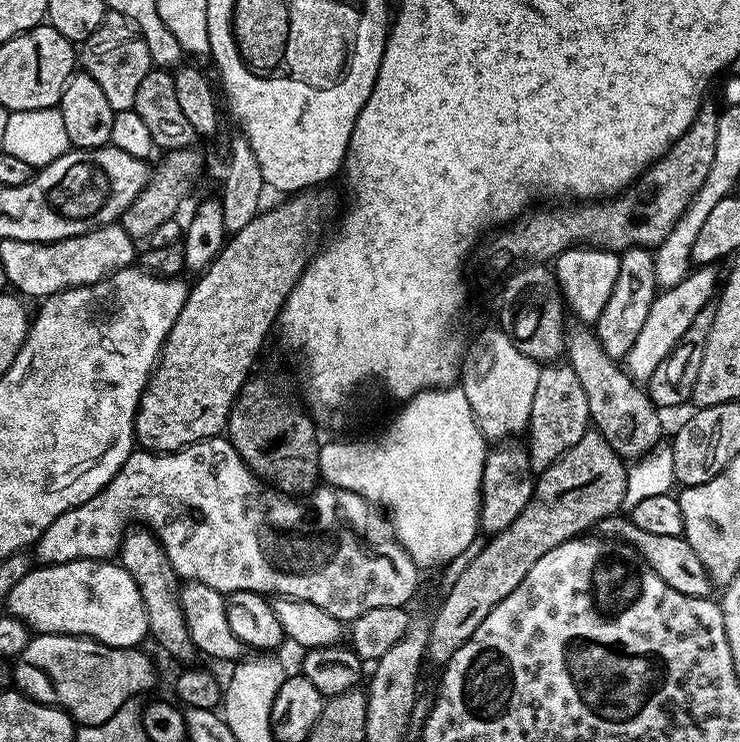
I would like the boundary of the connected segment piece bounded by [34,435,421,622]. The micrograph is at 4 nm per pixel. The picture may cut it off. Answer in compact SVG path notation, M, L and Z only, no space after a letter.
M223 435L212 436L210 439L200 440L196 444L188 444L184 448L179 448L176 452L133 451L127 462L120 467L120 471L116 473L115 478L97 496L82 502L76 508L66 510L66 514L59 516L45 530L34 545L34 556L41 565L61 564L71 560L106 560L119 553L120 543L124 541L124 533L135 524L150 529L156 535L158 542L166 550L166 558L170 558L170 566L174 566L177 577L181 581L204 583L223 594L236 591L250 591L261 594L272 592L273 597L289 596L302 602L314 602L314 606L322 606L322 610L326 610L326 614L330 614L334 619L341 622L357 620L363 612L378 610L378 606L404 608L407 605L407 600L415 594L416 583L420 580L419 574L421 575L418 571L418 565L412 561L410 554L406 554L406 550L396 541L396 535L392 532L392 525L389 524L387 515L377 505L368 503L367 500L350 490L342 490L331 486L316 486L303 498L293 498L281 489L273 488L271 484L254 475L248 468L248 463L238 454L238 450L234 450L234 446Z

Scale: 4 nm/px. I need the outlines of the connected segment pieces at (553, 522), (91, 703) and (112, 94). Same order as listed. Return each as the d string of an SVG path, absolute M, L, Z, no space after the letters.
M590 430L578 438L578 442L568 451L560 460L555 460L545 472L539 473L535 477L532 486L532 497L530 502L506 526L501 532L495 533L492 540L481 547L480 553L459 575L458 580L446 588L444 601L440 604L440 609L436 612L436 617L430 620L428 630L428 650L426 653L429 661L433 660L437 666L443 666L448 663L448 659L457 652L464 643L478 630L485 618L488 617L488 611L502 598L506 598L526 578L530 566L542 558L542 554L550 554L554 546L562 546L562 542L575 540L577 536L587 533L591 526L599 525L600 521L608 516L615 516L623 509L623 498L626 494L626 484L629 465L625 463L619 454L613 450L606 442L606 438L595 430Z
M37 633L15 659L15 687L40 704L63 708L80 726L101 725L125 707L132 693L150 689L154 666L139 647L106 647L84 636Z
M111 10L105 11L104 21L100 23L98 30L94 30L94 34L90 34L90 38L83 41L78 60L83 71L88 72L94 82L98 82L102 94L106 94L106 102L110 102L115 113L133 111L138 86L154 67L150 46L146 46L140 31L122 14Z

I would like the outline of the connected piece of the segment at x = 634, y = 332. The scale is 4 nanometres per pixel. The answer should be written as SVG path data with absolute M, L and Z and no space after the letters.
M627 248L625 252L619 253L619 257L618 278L614 278L610 302L606 302L602 314L594 321L596 336L602 342L602 350L606 350L606 354L617 362L623 361L630 346L634 346L643 324L646 323L646 317L650 314L650 306L658 295L656 257L649 249Z

